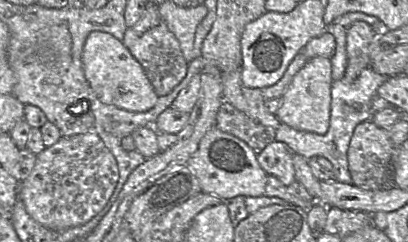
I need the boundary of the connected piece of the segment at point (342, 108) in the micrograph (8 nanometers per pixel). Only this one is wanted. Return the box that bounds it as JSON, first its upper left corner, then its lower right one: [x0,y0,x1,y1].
[275,80,371,183]

